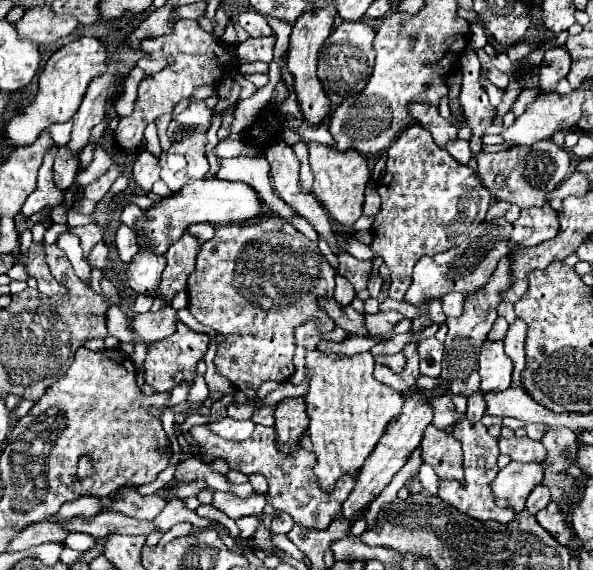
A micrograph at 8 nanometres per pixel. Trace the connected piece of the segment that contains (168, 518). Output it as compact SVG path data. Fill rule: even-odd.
M175 498L175 500L171 500L171 502L163 508L163 512L153 520L153 524L157 526L157 532L147 536L147 544L159 544L161 536L163 536L171 526L175 526L175 524L179 524L179 522L189 522L189 524L193 524L193 526L199 528L199 530L206 529L209 526L219 525L219 523L214 520L207 520L207 518L197 516L193 510L187 510L187 506L183 506L183 500Z

